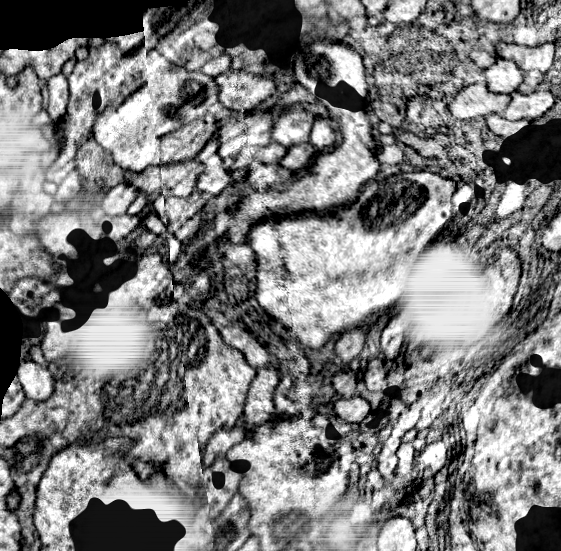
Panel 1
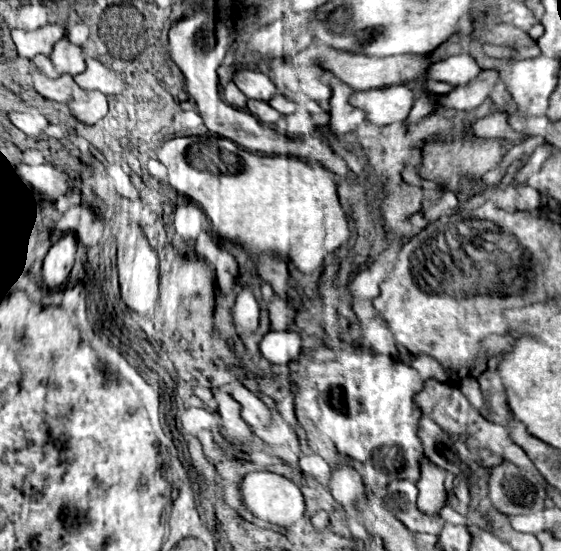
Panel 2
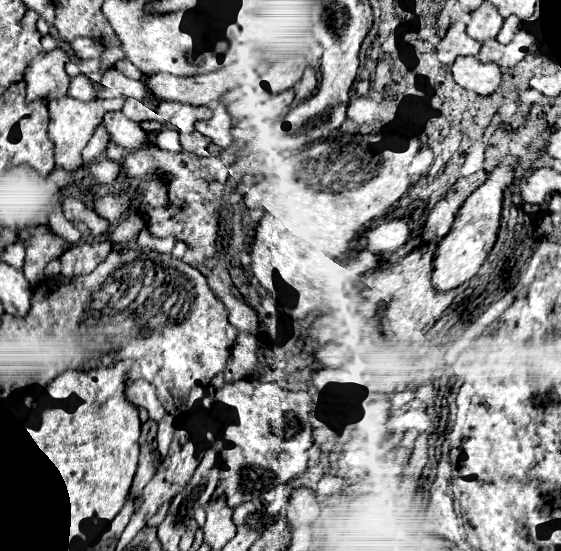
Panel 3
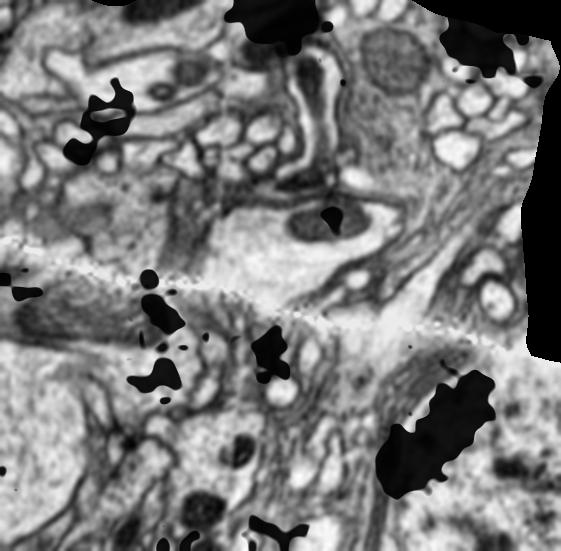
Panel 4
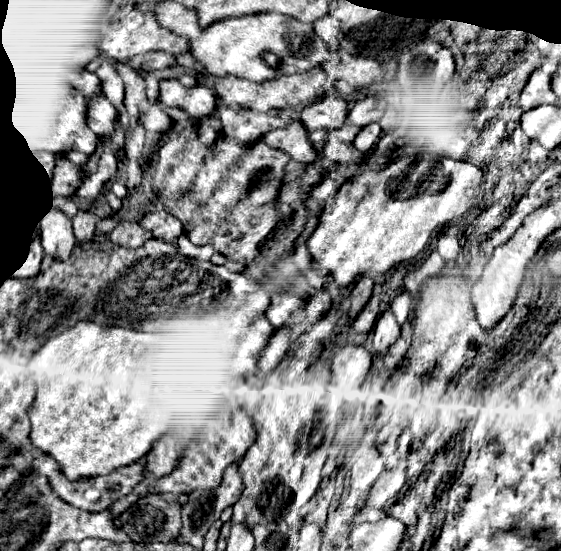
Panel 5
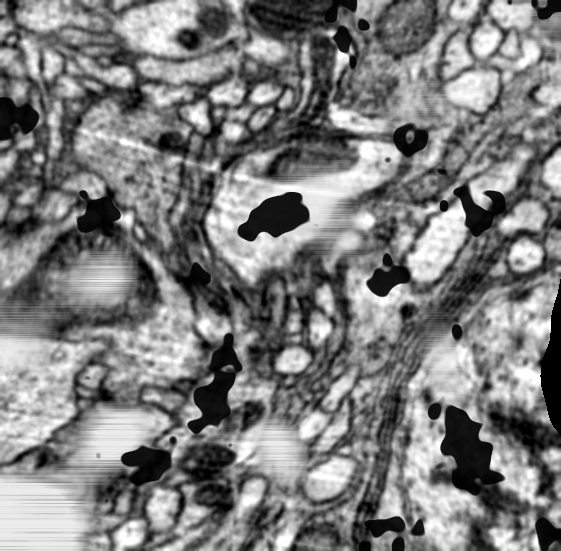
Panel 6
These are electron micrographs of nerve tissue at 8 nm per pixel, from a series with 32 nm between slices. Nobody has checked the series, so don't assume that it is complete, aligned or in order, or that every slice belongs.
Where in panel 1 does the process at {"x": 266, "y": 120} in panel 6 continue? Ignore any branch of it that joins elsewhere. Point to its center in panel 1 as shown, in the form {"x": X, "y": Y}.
{"x": 301, "y": 156}

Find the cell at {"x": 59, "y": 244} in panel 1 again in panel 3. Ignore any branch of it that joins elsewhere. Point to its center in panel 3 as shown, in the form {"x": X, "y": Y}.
{"x": 72, "y": 125}

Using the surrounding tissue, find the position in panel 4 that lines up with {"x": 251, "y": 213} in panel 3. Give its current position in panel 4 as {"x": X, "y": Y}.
{"x": 197, "y": 220}

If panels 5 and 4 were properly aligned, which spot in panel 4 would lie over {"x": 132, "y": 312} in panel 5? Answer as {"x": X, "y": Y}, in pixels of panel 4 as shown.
{"x": 53, "y": 329}

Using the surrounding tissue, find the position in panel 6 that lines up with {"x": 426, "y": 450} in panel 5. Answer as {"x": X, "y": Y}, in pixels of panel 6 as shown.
{"x": 366, "y": 404}

